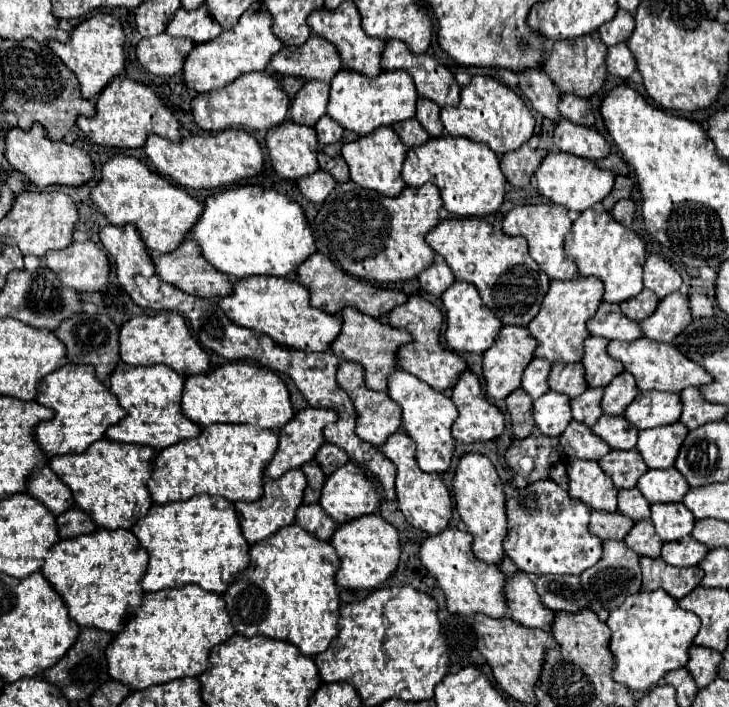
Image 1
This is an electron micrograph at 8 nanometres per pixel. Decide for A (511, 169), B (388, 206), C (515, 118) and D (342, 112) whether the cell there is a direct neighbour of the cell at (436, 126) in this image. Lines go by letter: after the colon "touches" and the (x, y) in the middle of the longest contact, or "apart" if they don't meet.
A: apart
B: apart
C: touches (440, 121)
D: touches (415, 105)

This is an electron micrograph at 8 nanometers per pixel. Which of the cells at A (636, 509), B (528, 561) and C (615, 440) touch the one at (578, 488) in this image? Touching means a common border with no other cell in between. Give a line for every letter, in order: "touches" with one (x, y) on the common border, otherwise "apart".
A: touches (616, 500)
B: touches (577, 499)
C: apart

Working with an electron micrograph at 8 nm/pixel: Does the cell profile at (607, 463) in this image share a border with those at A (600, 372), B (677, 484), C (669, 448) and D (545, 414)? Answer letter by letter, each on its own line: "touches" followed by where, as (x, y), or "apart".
A: apart
B: touches (640, 476)
C: touches (641, 456)
D: apart

